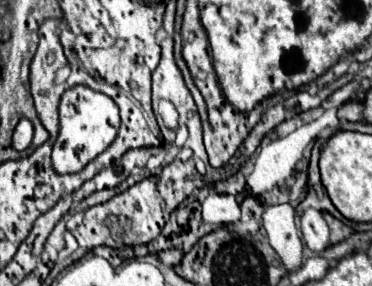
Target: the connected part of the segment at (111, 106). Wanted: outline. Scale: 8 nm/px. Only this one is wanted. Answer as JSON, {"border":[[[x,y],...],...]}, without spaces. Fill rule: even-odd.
{"border":[[[74,86],[60,100],[60,132],[52,150],[52,166],[58,174],[80,172],[92,158],[102,154],[116,138],[120,128],[120,112],[116,102],[88,86]]]}

